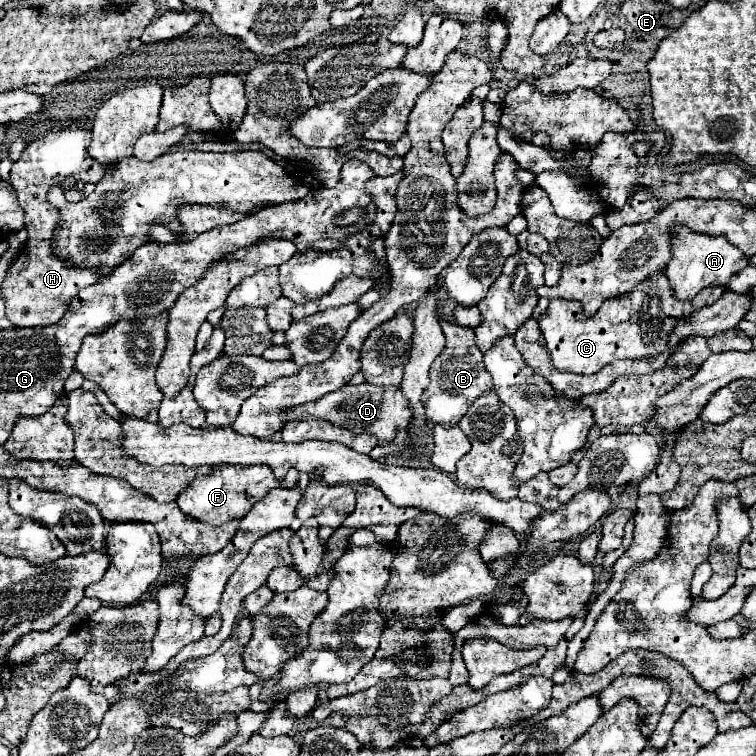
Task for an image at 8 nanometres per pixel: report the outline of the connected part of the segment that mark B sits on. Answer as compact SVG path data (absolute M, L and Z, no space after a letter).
M440 320L440 326L446 336L446 348L442 350L442 354L438 356L438 360L434 360L430 368L430 384L422 394L422 404L426 408L428 422L450 428L460 422L468 406L478 396L482 396L482 392L492 388L492 376L484 368L484 354L478 350L474 342L472 328L466 328L448 320Z

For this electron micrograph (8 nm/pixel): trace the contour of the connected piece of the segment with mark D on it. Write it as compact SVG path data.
M344 384L342 388L314 400L314 402L306 402L302 406L296 408L288 408L284 412L286 422L292 420L300 420L306 416L314 416L320 420L326 420L334 426L346 428L354 434L372 434L380 440L380 444L388 444L390 440L394 440L396 432L402 428L408 428L410 424L410 410L406 408L406 396L402 396L400 388L374 388L372 384Z

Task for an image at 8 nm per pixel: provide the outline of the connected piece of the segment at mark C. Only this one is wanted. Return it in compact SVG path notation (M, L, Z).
M660 272L650 276L650 280L644 280L634 292L606 300L600 310L590 318L582 314L576 300L554 298L550 300L548 310L540 316L538 324L546 338L546 348L554 368L558 368L560 372L588 376L602 370L608 362L612 362L612 358L642 360L658 356L658 340L668 340L670 328L674 332L680 322L676 318L676 310L682 308L682 316L688 318L696 310L702 310L704 306L716 302L722 292L724 288L710 286L694 296L694 300L678 302L672 298L672 288L666 274Z

